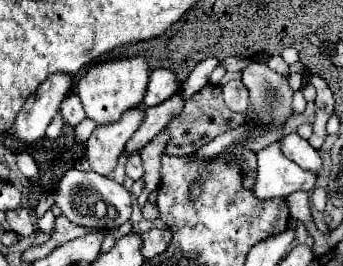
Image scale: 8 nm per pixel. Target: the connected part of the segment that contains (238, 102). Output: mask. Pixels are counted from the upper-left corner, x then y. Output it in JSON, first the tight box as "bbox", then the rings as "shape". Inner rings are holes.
{"bbox":[223,78,249,112],"shape":[[[239,78],[223,84],[223,100],[233,112],[249,112],[249,94]]]}

